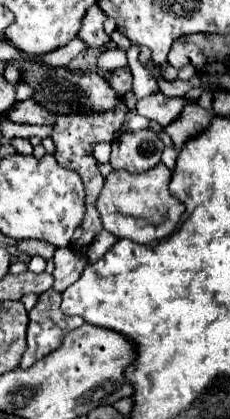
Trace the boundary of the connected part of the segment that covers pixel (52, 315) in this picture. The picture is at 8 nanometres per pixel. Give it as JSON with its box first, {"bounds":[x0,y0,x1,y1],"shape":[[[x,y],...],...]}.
{"bounds":[21,290,85,368],"shape":[[[47,290],[39,296],[39,302],[29,312],[27,350],[23,354],[21,368],[29,368],[37,360],[45,358],[61,344],[61,338],[65,338],[71,330],[79,328],[85,322],[81,316],[63,314],[59,306],[61,294],[55,290]]]}

